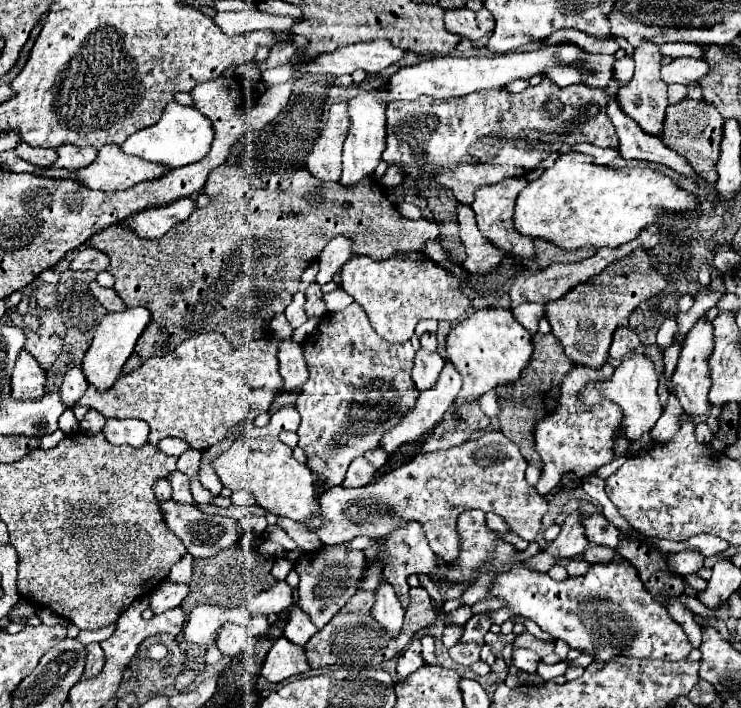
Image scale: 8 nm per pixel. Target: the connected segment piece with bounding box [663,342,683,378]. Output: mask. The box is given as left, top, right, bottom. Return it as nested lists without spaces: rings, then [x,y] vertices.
[[[673,342],[665,352],[663,352],[663,358],[665,358],[665,372],[667,372],[667,378],[671,378],[671,372],[675,370],[677,366],[677,358],[679,358],[679,352],[683,348],[683,342]]]

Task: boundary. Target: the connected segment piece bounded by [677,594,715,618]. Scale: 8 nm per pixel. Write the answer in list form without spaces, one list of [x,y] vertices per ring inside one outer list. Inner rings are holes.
[[[683,594],[683,596],[679,596],[677,600],[679,600],[679,602],[683,602],[689,610],[693,610],[693,612],[697,612],[697,614],[705,616],[705,618],[715,618],[715,614],[713,614],[709,608],[705,608],[705,606],[695,598],[695,596],[685,596],[685,594]]]

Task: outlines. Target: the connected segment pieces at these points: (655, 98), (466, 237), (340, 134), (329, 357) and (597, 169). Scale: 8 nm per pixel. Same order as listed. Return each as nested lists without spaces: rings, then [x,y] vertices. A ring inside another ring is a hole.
[[[643,40],[637,48],[635,48],[635,54],[633,58],[637,58],[637,68],[635,68],[635,74],[633,78],[629,80],[627,86],[619,88],[617,92],[617,102],[621,104],[621,110],[631,116],[647,134],[653,134],[657,136],[661,132],[661,126],[663,126],[663,118],[665,118],[665,108],[667,108],[667,84],[661,80],[659,76],[659,70],[661,70],[661,60],[663,60],[663,54],[659,50],[659,46],[655,42],[649,42],[649,40]]]
[[[459,204],[457,206],[457,220],[459,220],[459,236],[467,250],[467,260],[463,262],[463,268],[477,274],[491,272],[501,260],[503,252],[499,248],[493,248],[485,236],[481,236],[481,230],[477,228],[477,220],[473,216],[471,206]]]
[[[346,103],[331,106],[327,126],[323,128],[317,144],[313,146],[305,168],[319,180],[341,180],[341,150],[349,132],[349,117]]]
[[[353,302],[343,312],[325,314],[321,318],[319,328],[305,340],[303,353],[309,368],[309,378],[295,402],[301,414],[301,426],[297,430],[299,446],[307,454],[307,466],[319,478],[325,480],[327,488],[331,488],[343,483],[351,460],[363,456],[367,450],[377,448],[381,434],[395,426],[401,420],[401,416],[409,408],[413,408],[415,398],[419,394],[411,380],[415,350],[411,342],[389,344],[381,340],[377,332],[371,328],[365,310],[357,302]]]
[[[567,152],[557,158],[557,162],[543,172],[541,178],[527,184],[527,188],[519,194],[515,204],[515,228],[521,234],[533,236],[533,238],[545,238],[559,248],[575,250],[575,248],[587,248],[587,246],[621,246],[629,240],[633,240],[641,228],[645,228],[651,222],[663,220],[669,214],[685,212],[685,210],[697,210],[699,198],[677,186],[669,176],[657,174],[651,168],[611,168],[603,164],[593,164],[593,156],[581,154],[581,152]]]

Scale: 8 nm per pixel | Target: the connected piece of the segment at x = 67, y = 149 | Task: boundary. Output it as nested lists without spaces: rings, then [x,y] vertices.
[[[61,144],[61,148],[57,148],[57,154],[59,158],[55,168],[83,168],[97,158],[97,150],[93,146],[75,148],[75,144]]]

